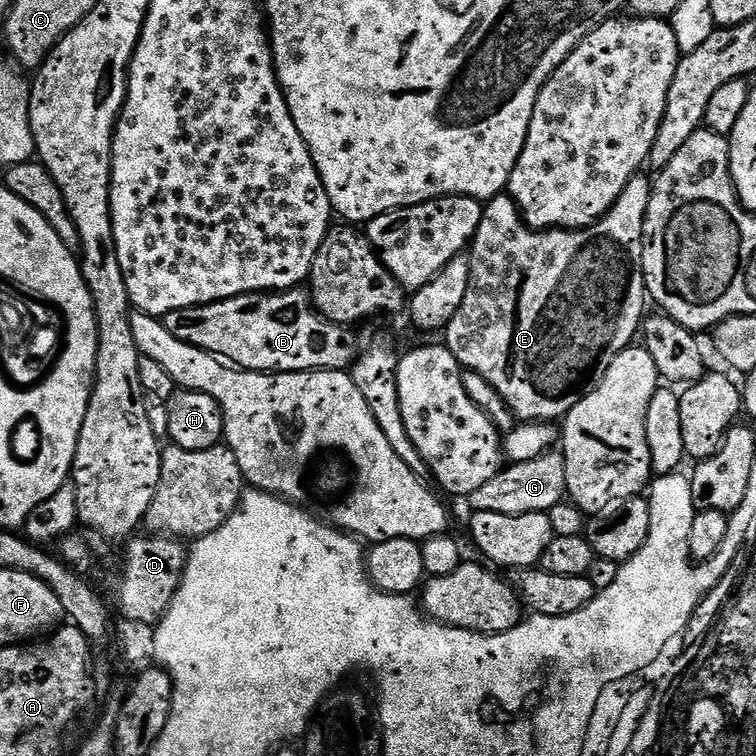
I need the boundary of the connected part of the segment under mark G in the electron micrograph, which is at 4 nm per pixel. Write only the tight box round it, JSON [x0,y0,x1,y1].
[466,450,566,514]

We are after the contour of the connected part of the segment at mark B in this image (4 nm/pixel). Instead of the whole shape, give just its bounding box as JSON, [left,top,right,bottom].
[162,286,358,372]

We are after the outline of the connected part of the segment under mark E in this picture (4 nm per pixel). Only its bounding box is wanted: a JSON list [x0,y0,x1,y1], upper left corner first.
[446,174,652,422]

